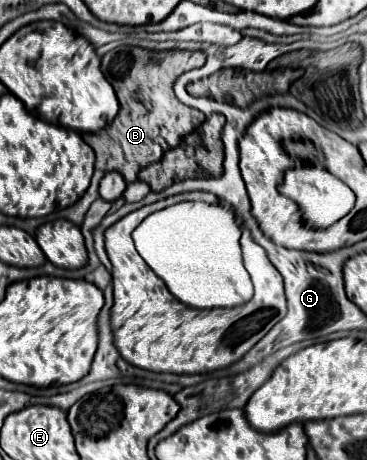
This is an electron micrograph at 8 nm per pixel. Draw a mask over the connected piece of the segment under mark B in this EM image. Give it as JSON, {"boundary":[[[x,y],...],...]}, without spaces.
{"boundary":[[[116,47],[102,57],[102,71],[114,87],[120,111],[112,123],[96,133],[80,133],[96,153],[96,169],[118,171],[126,181],[136,181],[138,173],[162,159],[162,155],[182,143],[194,131],[204,113],[180,103],[172,93],[172,83],[178,73],[204,65],[204,51],[148,51],[138,47]]]}

